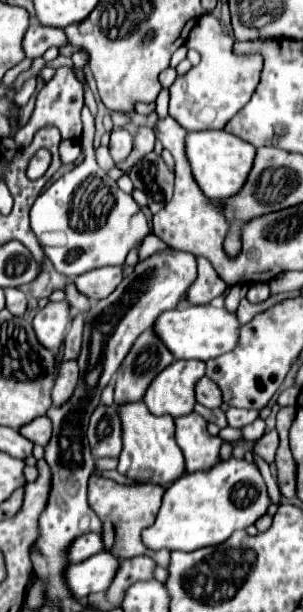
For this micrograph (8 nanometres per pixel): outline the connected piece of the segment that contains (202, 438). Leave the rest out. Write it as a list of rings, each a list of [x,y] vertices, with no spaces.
[[[197,412],[177,416],[175,418],[175,440],[185,456],[185,468],[187,472],[197,472],[197,470],[207,470],[219,462],[219,448],[221,448],[221,438],[213,438],[207,432],[207,422],[203,416]]]

